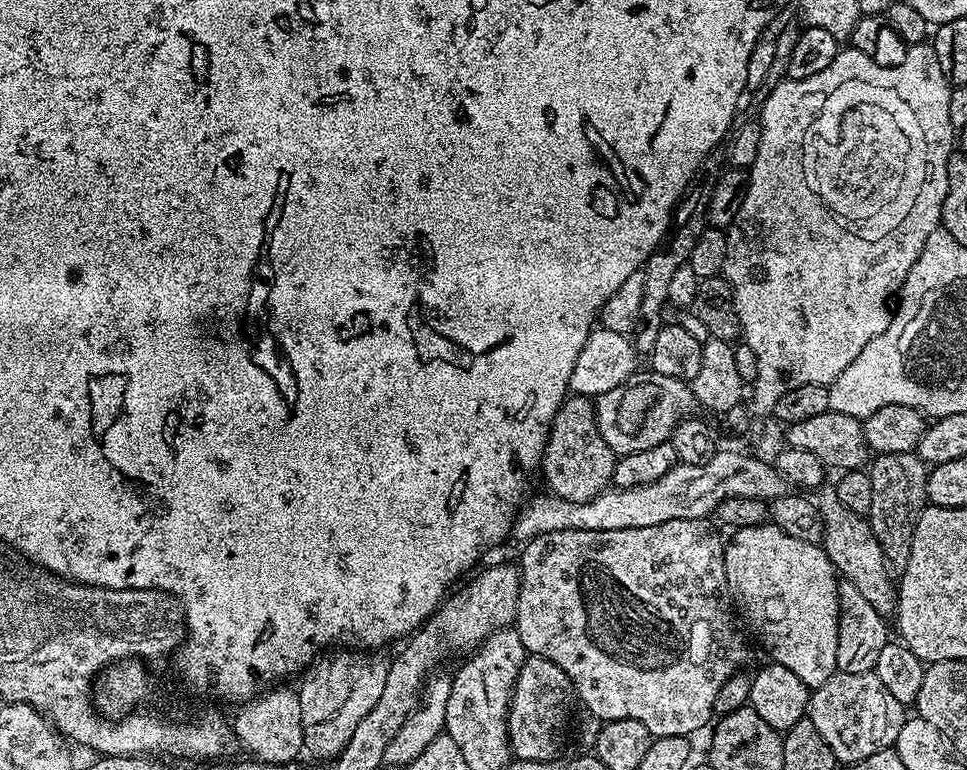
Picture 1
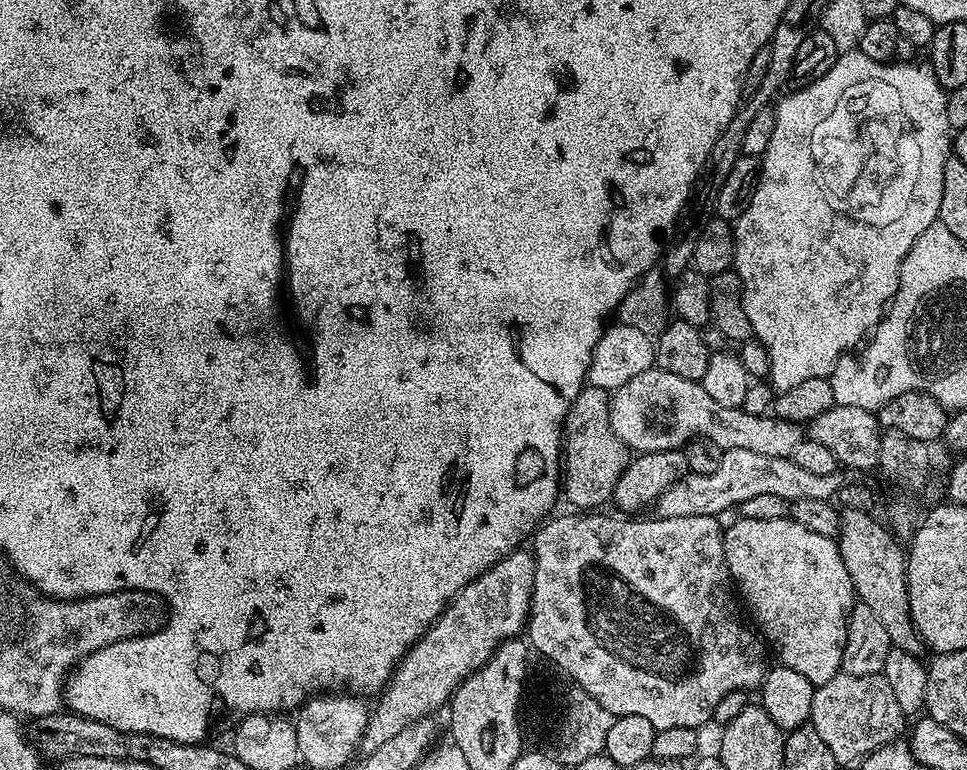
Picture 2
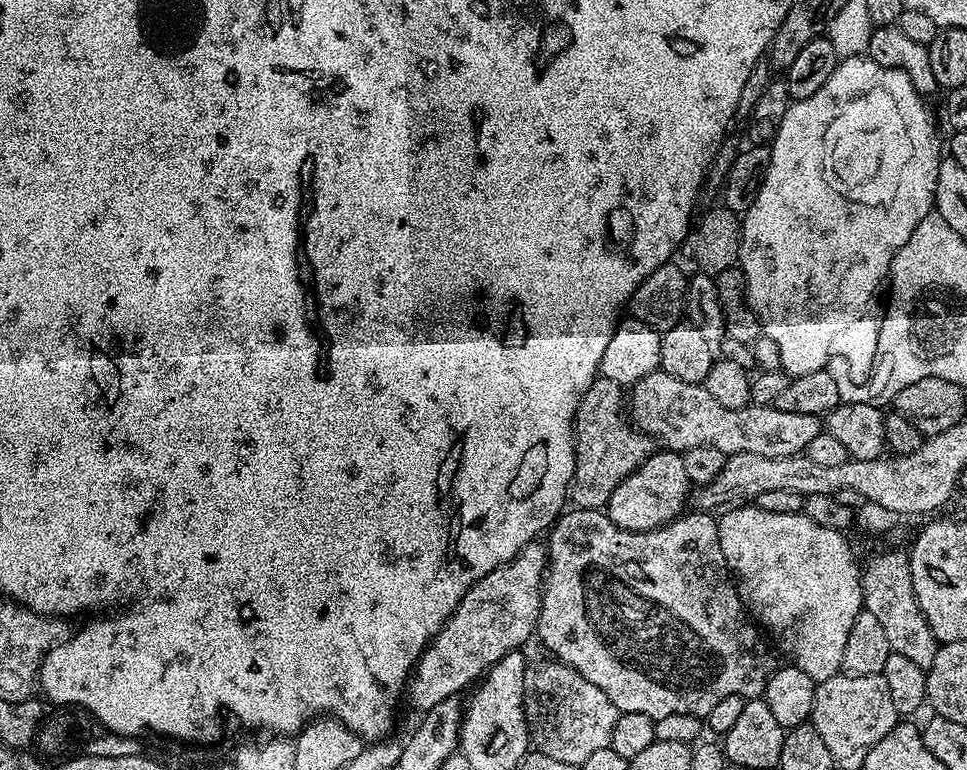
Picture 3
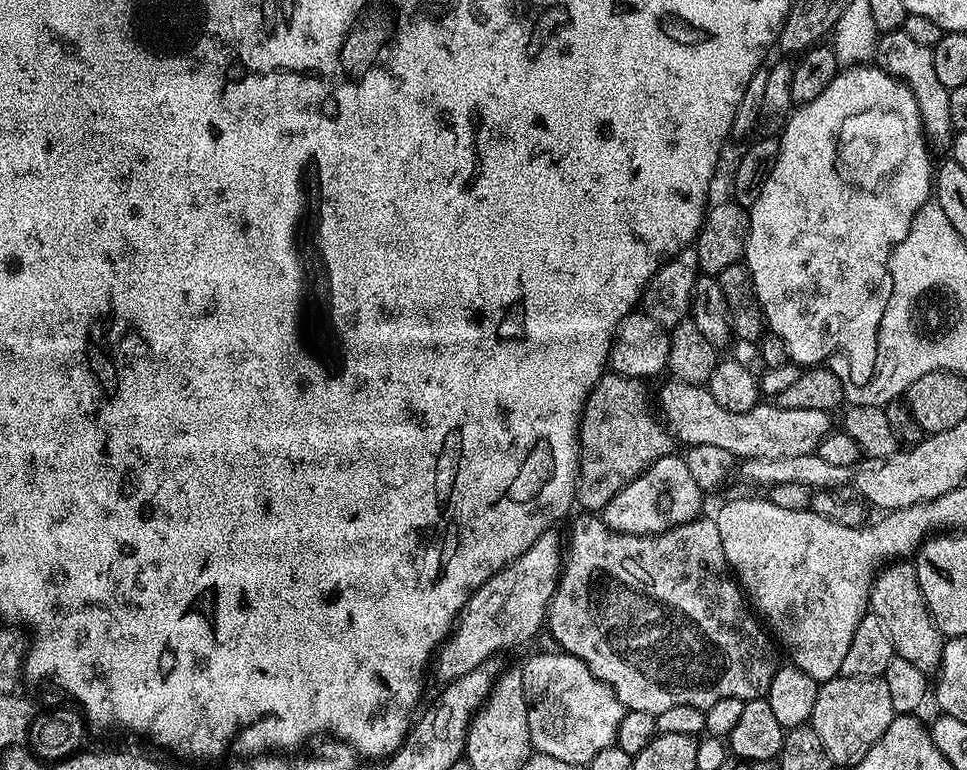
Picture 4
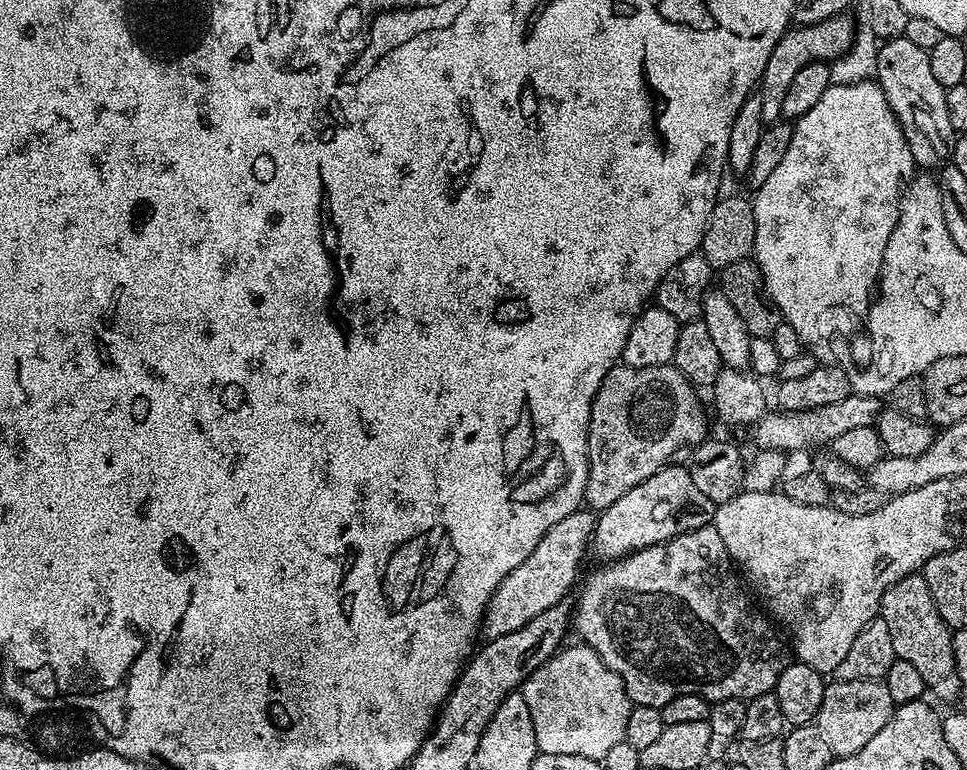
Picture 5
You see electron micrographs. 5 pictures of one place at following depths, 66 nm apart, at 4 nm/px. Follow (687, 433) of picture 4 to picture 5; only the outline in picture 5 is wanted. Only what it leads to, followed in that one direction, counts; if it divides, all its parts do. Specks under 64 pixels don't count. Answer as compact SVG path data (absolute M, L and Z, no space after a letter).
M849 394L842 402L830 402L826 406L818 406L807 412L785 412L780 416L765 414L751 429L752 436L756 439L756 448L763 450L774 448L777 452L791 454L808 448L811 444L831 445L838 434L846 434L846 430L871 428L882 411L882 400L879 396L862 396Z

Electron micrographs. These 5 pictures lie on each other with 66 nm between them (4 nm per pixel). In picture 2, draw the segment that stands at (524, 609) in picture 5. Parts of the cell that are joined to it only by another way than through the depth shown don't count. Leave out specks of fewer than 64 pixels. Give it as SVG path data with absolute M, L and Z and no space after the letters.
M517 550L509 556L502 557L488 572L483 572L476 580L471 580L459 594L449 602L447 608L441 612L436 623L429 627L428 631L416 641L413 648L408 651L392 671L388 683L379 693L376 708L371 709L368 717L368 725L364 731L364 737L360 743L359 751L367 754L382 748L394 734L406 730L414 722L422 718L436 714L440 707L447 705L456 693L456 688L470 674L491 658L492 653L503 640L511 640L519 637L525 631L528 622L528 611L532 605L532 583L534 582L534 570L536 561L528 550Z

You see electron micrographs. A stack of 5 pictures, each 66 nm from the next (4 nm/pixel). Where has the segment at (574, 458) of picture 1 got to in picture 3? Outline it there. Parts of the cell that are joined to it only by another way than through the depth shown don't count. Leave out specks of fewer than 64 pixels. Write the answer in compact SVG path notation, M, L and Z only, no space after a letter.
M597 378L580 399L574 425L576 465L570 489L570 500L575 507L603 509L610 494L630 473L642 467L654 451L652 437L637 430L629 417L620 413L626 408L625 397L623 400L620 392L622 385L618 382Z

